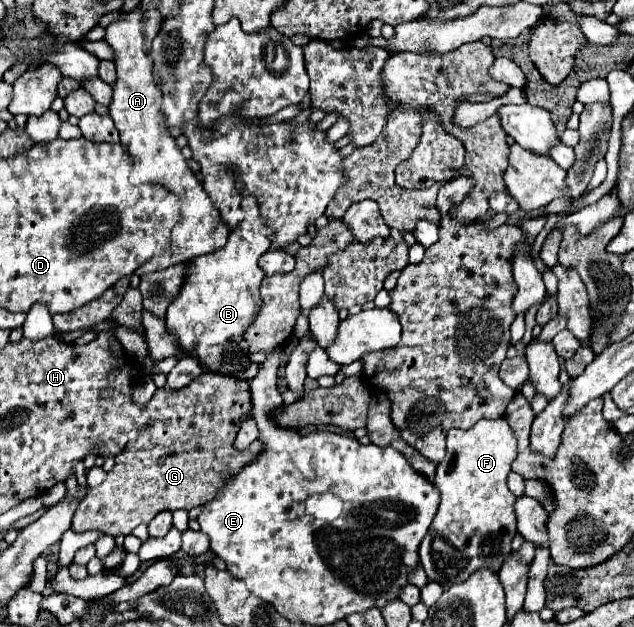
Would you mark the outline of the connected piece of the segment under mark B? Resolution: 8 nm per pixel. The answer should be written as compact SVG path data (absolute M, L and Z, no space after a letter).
M244 190L242 194L242 208L246 210L244 220L230 232L224 248L198 256L190 264L194 270L190 270L182 294L166 312L166 328L178 348L186 356L196 358L206 372L220 372L232 378L242 378L242 372L252 364L244 332L252 326L262 306L258 288L266 274L258 266L258 258L270 250L270 240L260 232L262 222L256 198L250 198Z

